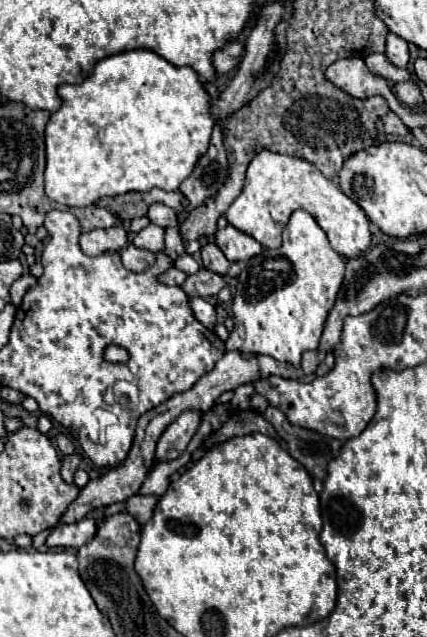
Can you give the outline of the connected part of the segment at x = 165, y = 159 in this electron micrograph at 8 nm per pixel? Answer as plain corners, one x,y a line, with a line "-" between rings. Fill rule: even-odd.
133,49
133,51
123,51
111,57
101,59
95,65
95,71
91,77
87,77
79,85
61,85
59,95
63,97
63,105
59,111
55,111
47,123
45,129
45,147
47,147
47,167
45,167
45,193
49,199
63,203
67,207
87,207
103,197
117,197
129,191
149,191
153,187
159,187
163,191
177,191
181,181
189,177
189,173
195,169
197,161
201,159
201,153
209,147
209,137
213,133
213,117
209,117
209,105
211,97
205,91
199,75
191,67
175,67
163,57
159,57
153,51
147,49

